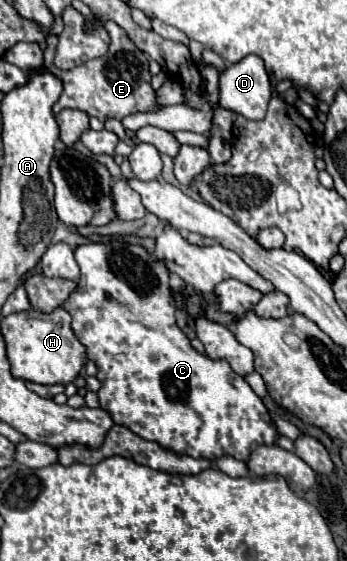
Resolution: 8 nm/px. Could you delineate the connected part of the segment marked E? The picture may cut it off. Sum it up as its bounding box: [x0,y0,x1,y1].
[45,21,159,121]

